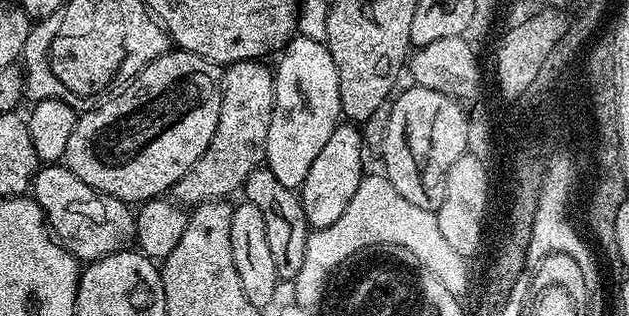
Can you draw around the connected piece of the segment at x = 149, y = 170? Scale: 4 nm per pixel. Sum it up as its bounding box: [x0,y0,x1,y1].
[64,49,221,204]

